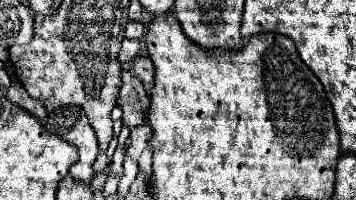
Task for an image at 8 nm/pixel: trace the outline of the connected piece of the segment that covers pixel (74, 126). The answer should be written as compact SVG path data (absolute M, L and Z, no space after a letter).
M64 105L48 115L46 129L70 145L76 145L80 159L72 165L70 175L76 181L90 181L94 175L92 165L98 155L98 141L94 129L88 125L88 117L84 117L84 111L74 105Z

